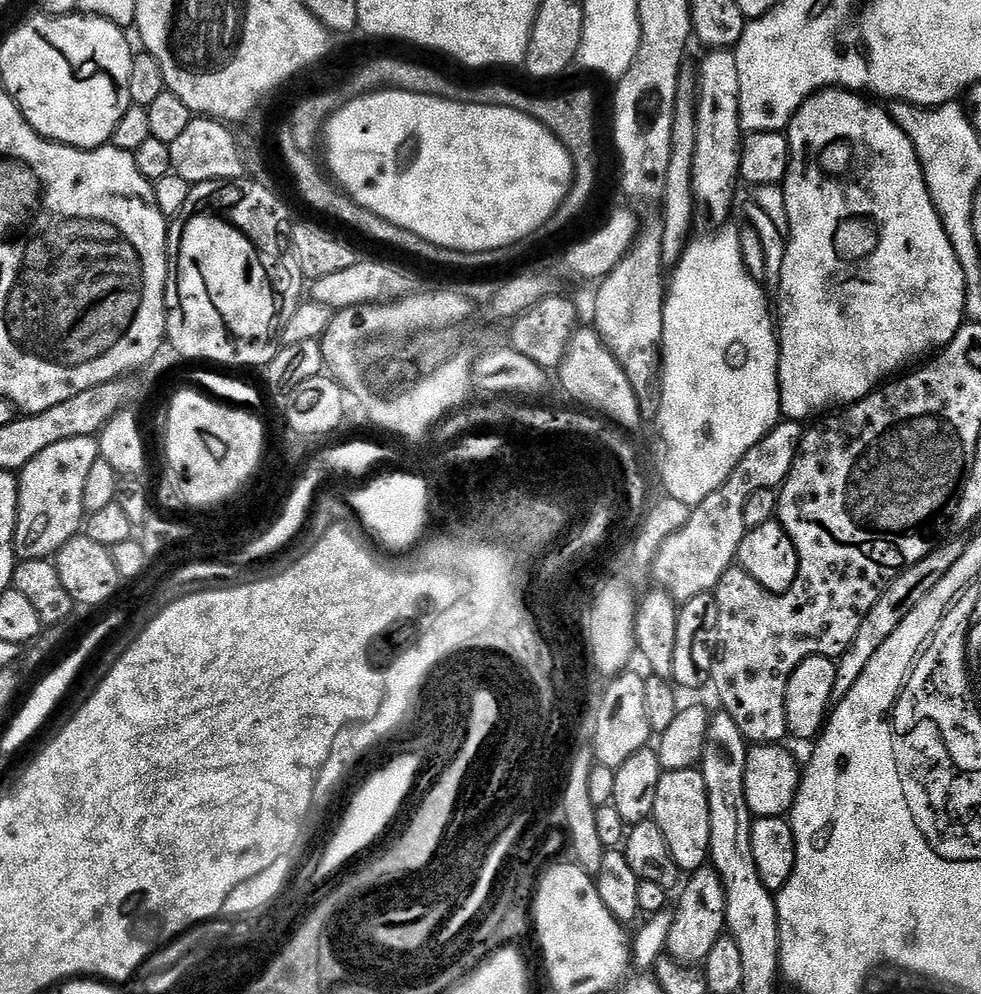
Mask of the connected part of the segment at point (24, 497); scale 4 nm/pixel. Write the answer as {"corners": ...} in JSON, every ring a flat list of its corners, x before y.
{"corners":[[79,436,78,438,66,438,66,442,54,442,42,450,29,462,26,467,18,472,18,510,16,511,16,555,20,560,38,558,47,560,55,557,66,542,70,542,81,531,86,520,82,493,86,487,86,477,90,475,90,466,101,459,100,441,96,436]]}

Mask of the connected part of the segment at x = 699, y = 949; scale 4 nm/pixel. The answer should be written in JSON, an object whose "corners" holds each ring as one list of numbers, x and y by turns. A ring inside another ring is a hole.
{"corners":[[705,866,691,873,683,885,684,893,680,896,680,902,675,903,674,924,670,929,667,945,667,955,673,956,679,964,689,966,703,965,706,954,714,947,721,936,725,935,726,925,726,894,720,881,720,875,715,868],[688,880,688,885,687,884]]}

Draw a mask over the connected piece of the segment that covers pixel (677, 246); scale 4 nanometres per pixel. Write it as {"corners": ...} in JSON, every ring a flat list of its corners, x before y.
{"corners":[[688,78,681,79,680,89,676,95,674,126,672,127,672,153,670,170,666,176,666,194,662,205,664,233,662,234,662,254,665,265,675,265,689,243,688,231,692,228,692,210,694,212,694,189,692,171,694,170,694,146,696,145,696,102,694,84]]}

